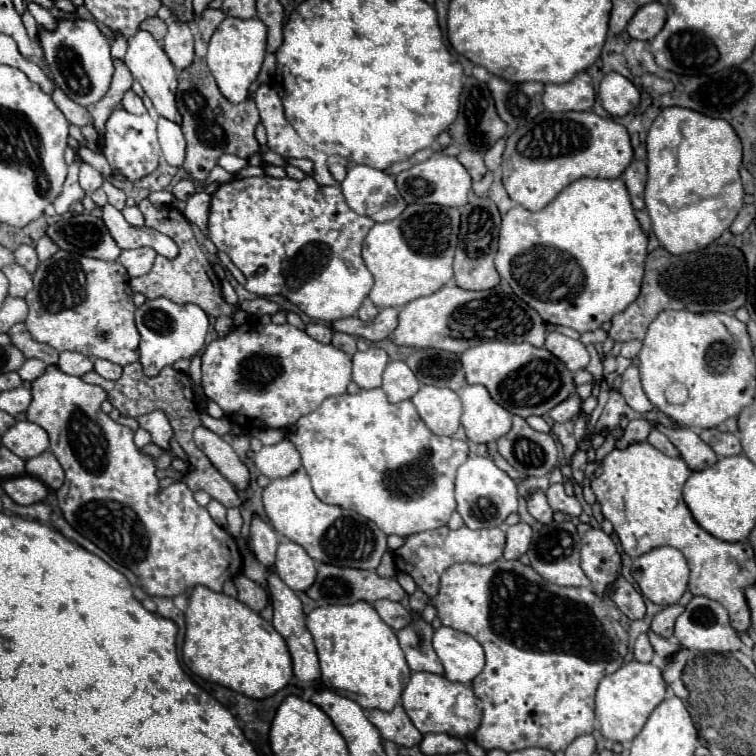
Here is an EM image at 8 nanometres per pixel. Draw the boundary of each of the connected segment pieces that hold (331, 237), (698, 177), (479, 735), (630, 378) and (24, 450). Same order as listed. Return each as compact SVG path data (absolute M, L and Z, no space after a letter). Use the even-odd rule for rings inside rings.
M269 175L247 177L243 181L219 185L219 189L211 195L209 239L241 269L247 279L247 291L259 297L283 295L315 321L351 317L369 295L373 287L373 275L361 259L361 245L371 227L371 217L361 217L349 209L339 187L321 189L311 175L307 175L303 181L289 177L277 179ZM261 267L265 267L265 273L259 275L257 269Z
M667 107L657 115L647 133L649 179L645 203L653 233L669 253L699 251L733 223L745 195L739 177L741 159L741 141L725 119L713 119L683 107Z
M497 559L495 563L489 565L473 565L473 563L459 563L449 567L443 577L441 577L441 585L439 585L439 595L433 599L433 605L437 607L437 617L441 619L443 625L457 629L457 631L465 631L469 635L473 635L481 647L485 649L485 669L473 679L473 689L475 695L483 701L485 709L483 709L483 719L481 725L475 733L475 743L481 745L483 749L491 751L491 749L503 749L507 753L517 751L517 749L525 749L525 747L543 747L543 749L551 749L551 751L565 751L575 737L579 735L587 735L593 731L593 723L595 723L595 713L593 713L593 699L595 699L595 689L599 685L599 681L609 675L615 673L621 665L623 665L623 657L627 653L625 643L617 637L617 631L613 627L611 617L607 615L605 607L603 607L603 599L599 595L595 595L591 589L583 589L583 587L561 587L555 583L545 581L543 577L539 577L539 573L535 573L535 569L523 565L521 561L507 561L507 559Z
M635 365L627 367L627 371L623 373L623 385L619 389L619 393L625 397L627 405L633 407L635 411L639 413L647 413L647 411L653 411L653 403L647 399L643 387L641 387L641 381L639 381L639 369Z
M17 421L3 435L3 445L27 461L49 449L49 435L43 427L31 421Z

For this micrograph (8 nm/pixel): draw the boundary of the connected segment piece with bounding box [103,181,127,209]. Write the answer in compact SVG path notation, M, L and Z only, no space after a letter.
M105 181L105 183L103 183L103 191L107 193L109 203L111 203L113 207L117 207L117 209L123 209L123 207L125 207L127 195L125 195L121 189L117 189L117 187L113 187L109 181Z

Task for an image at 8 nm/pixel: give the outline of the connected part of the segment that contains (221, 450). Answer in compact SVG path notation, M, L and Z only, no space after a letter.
M199 425L195 427L193 439L197 443L197 447L209 457L209 461L215 465L215 469L229 481L235 485L235 489L245 489L249 483L249 471L247 467L241 463L241 459L237 457L237 453L231 449L231 445L227 441L223 441L219 435L215 435L213 431L209 431L207 427Z

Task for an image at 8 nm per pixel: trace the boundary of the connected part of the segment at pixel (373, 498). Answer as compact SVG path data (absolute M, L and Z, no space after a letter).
M361 389L357 395L343 393L329 397L319 405L319 409L303 415L295 425L291 425L285 431L285 437L291 439L301 453L303 469L311 477L313 491L323 503L357 511L359 515L375 521L385 535L401 537L447 525L457 507L453 497L455 473L457 467L471 457L470 452L479 457L489 457L495 463L486 451L488 444L483 447L483 444L477 444L468 437L465 442L431 433L409 399L389 403L383 389Z

